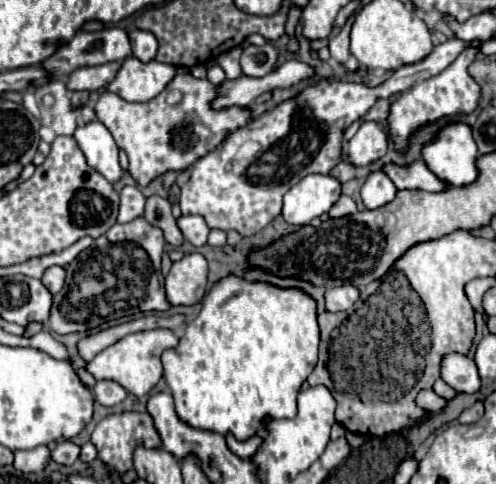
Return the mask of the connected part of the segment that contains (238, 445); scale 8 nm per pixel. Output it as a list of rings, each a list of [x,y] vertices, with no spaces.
[[[228,434],[228,436],[226,436],[226,442],[228,442],[228,448],[230,448],[236,456],[240,456],[240,458],[252,458],[252,456],[256,454],[256,450],[262,446],[264,438],[254,436],[254,438],[246,440],[246,442],[238,442],[232,434]]]

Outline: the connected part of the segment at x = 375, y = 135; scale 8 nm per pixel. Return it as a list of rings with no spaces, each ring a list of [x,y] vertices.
[[[362,122],[360,130],[348,142],[346,160],[352,166],[368,166],[370,162],[382,158],[388,150],[388,136],[376,122]]]

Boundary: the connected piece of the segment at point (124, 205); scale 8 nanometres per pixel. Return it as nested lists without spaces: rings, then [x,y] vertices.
[[[126,186],[120,192],[120,214],[118,214],[118,222],[130,222],[130,220],[142,216],[144,214],[144,204],[146,204],[144,194],[136,186]]]

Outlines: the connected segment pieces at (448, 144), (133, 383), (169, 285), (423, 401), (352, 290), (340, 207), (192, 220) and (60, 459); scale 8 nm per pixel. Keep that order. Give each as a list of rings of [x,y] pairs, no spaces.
[[[448,124],[440,130],[438,140],[424,146],[426,166],[452,186],[468,186],[478,178],[478,148],[468,124]]]
[[[172,330],[136,332],[136,334],[128,334],[126,338],[118,340],[116,344],[108,346],[106,350],[102,350],[92,362],[86,364],[86,368],[88,368],[88,372],[92,372],[92,376],[96,380],[114,380],[120,386],[124,386],[130,394],[140,398],[140,396],[148,394],[162,378],[162,364],[160,364],[162,352],[176,348],[176,346],[178,346],[178,336]]]
[[[198,252],[186,254],[174,262],[166,276],[166,298],[172,306],[192,306],[204,298],[206,290],[206,258]]]
[[[422,390],[417,395],[416,404],[429,412],[440,412],[446,407],[447,401],[433,390]]]
[[[344,284],[338,288],[330,288],[324,294],[324,302],[326,302],[326,310],[328,312],[340,312],[340,310],[348,310],[354,306],[354,302],[358,300],[360,292],[356,286],[352,284]]]
[[[340,196],[328,214],[330,214],[330,218],[342,218],[342,216],[348,216],[354,212],[356,212],[356,202],[350,196]]]
[[[190,214],[190,216],[180,216],[178,218],[178,226],[184,234],[184,238],[194,244],[194,246],[204,246],[208,240],[208,224],[204,222],[204,218],[200,218],[198,214]]]
[[[60,440],[58,446],[56,446],[56,450],[52,450],[50,456],[52,456],[52,460],[54,460],[56,464],[72,466],[72,464],[78,460],[78,456],[80,456],[80,446],[76,446],[76,444],[70,442],[70,440]]]

